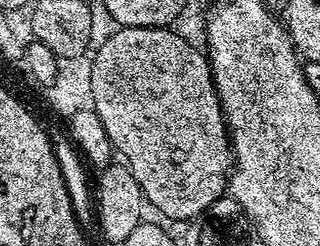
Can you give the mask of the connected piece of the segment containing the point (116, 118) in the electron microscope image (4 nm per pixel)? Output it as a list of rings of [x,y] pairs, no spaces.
[[[125,26],[120,28],[115,35],[109,37],[105,40],[104,43],[101,43],[97,46],[95,51],[96,54],[93,54],[91,58],[92,62],[92,102],[91,106],[97,112],[97,116],[101,116],[101,124],[105,124],[105,132],[109,132],[109,140],[113,144],[116,155],[125,163],[125,165],[133,172],[133,180],[137,180],[137,184],[141,184],[141,192],[143,193],[144,199],[148,203],[151,202],[164,214],[167,218],[183,218],[182,220],[190,220],[193,218],[199,217],[199,215],[204,214],[213,203],[215,203],[219,198],[224,197],[225,191],[229,186],[229,171],[233,166],[233,155],[231,153],[231,140],[229,137],[229,131],[227,128],[226,122],[223,120],[223,109],[219,103],[219,97],[215,91],[215,81],[211,75],[211,63],[207,61],[206,53],[202,49],[194,50],[185,39],[182,38],[179,34],[174,34],[174,29],[171,28],[160,28],[158,26]]]

